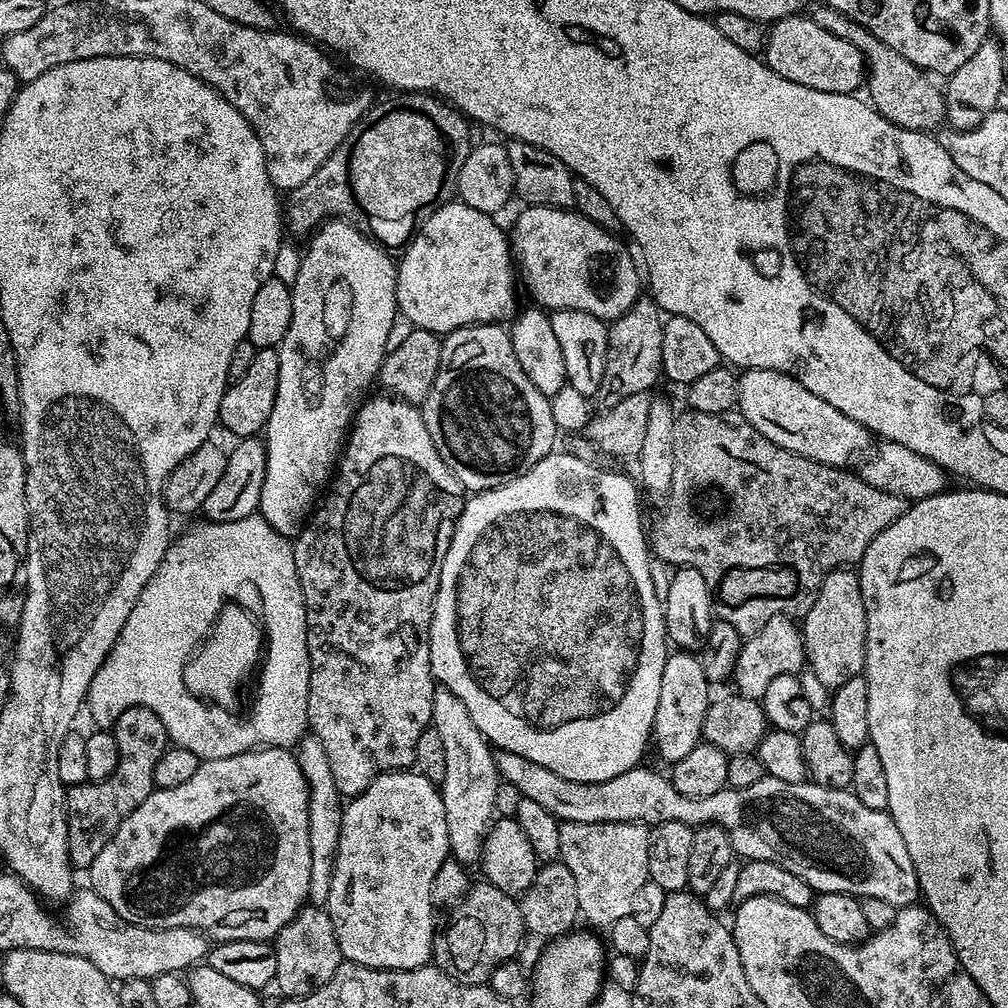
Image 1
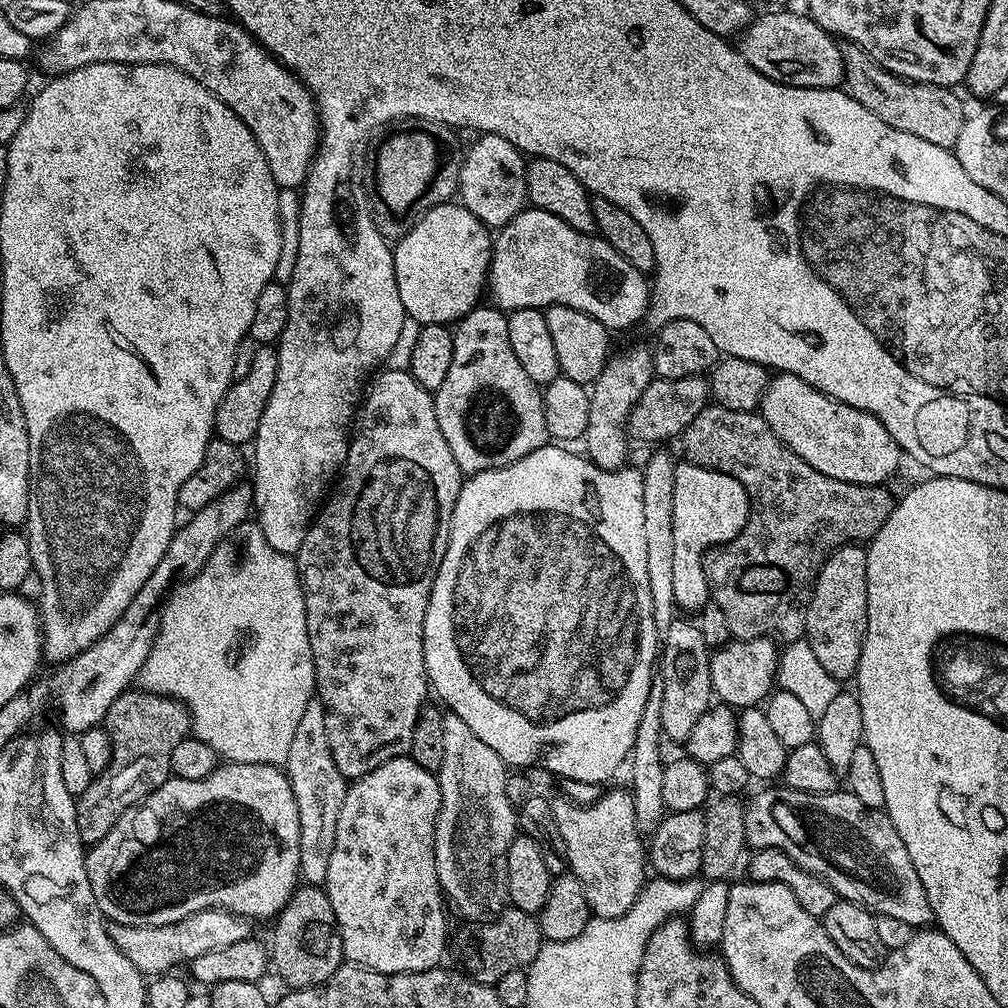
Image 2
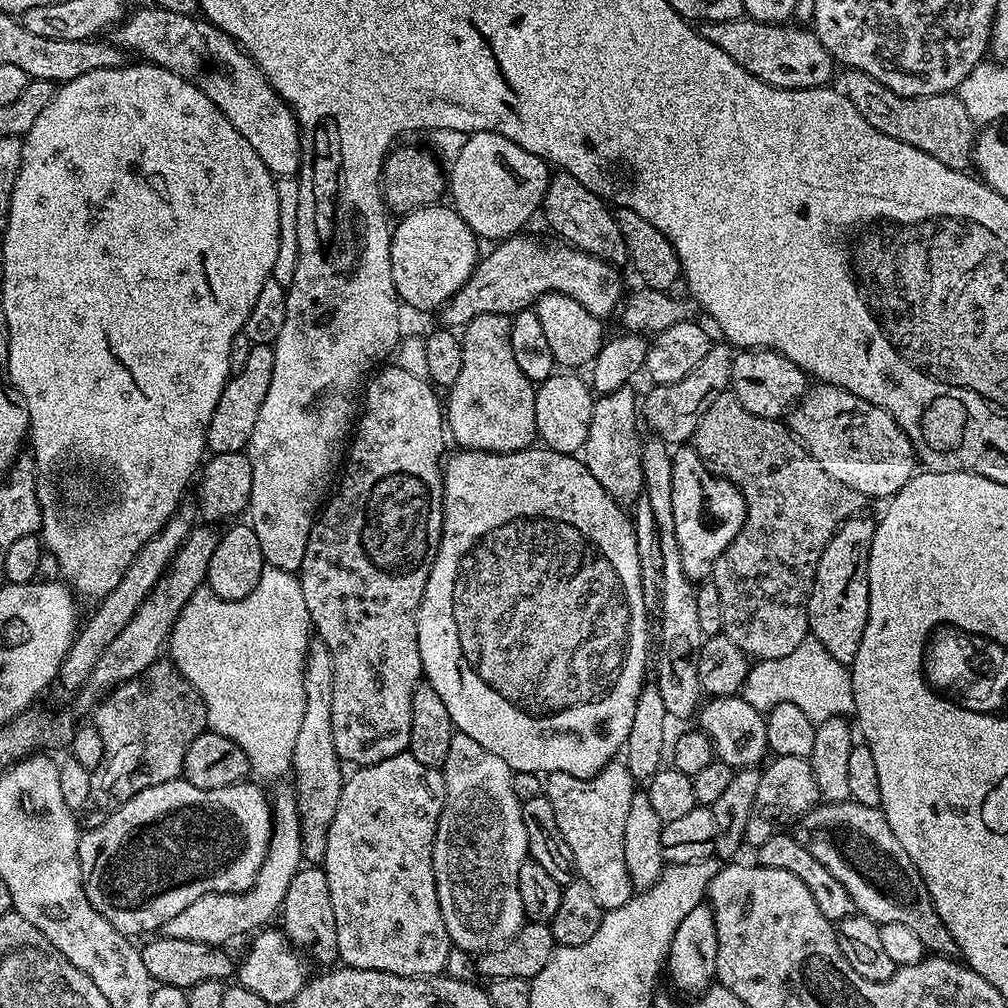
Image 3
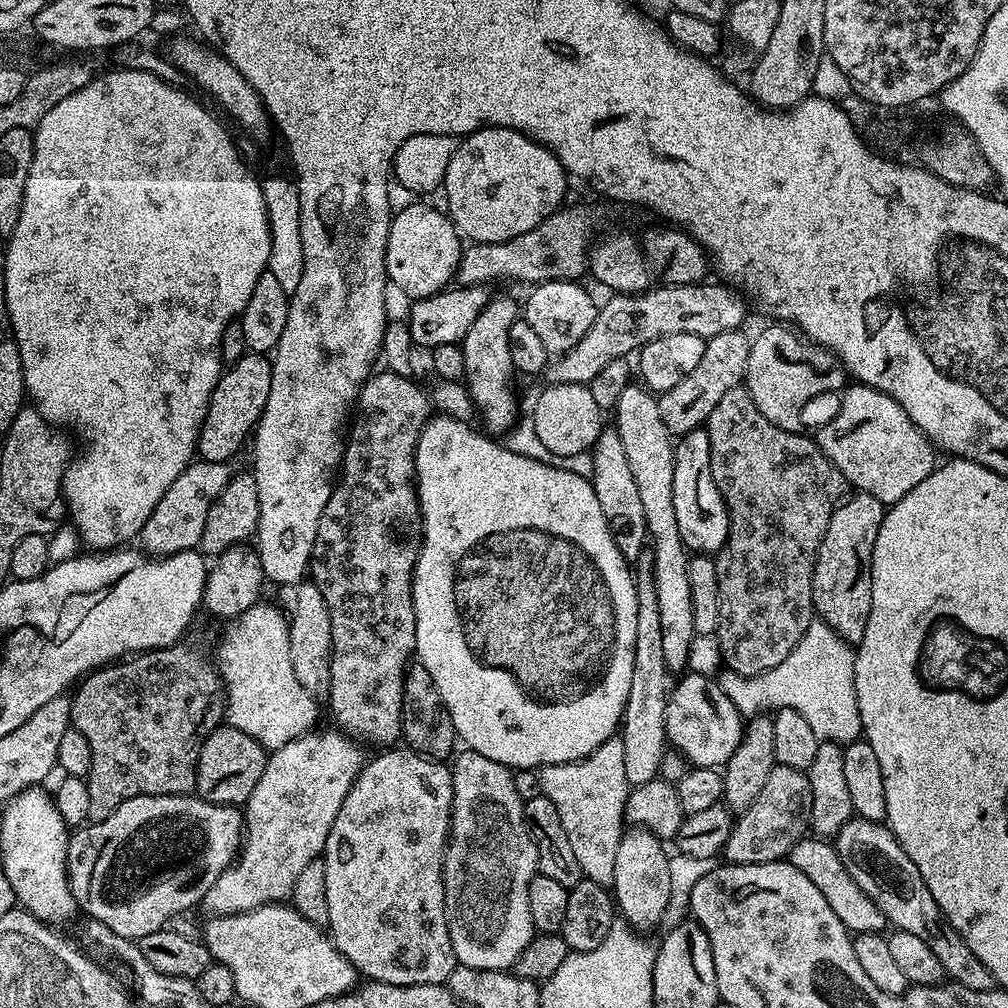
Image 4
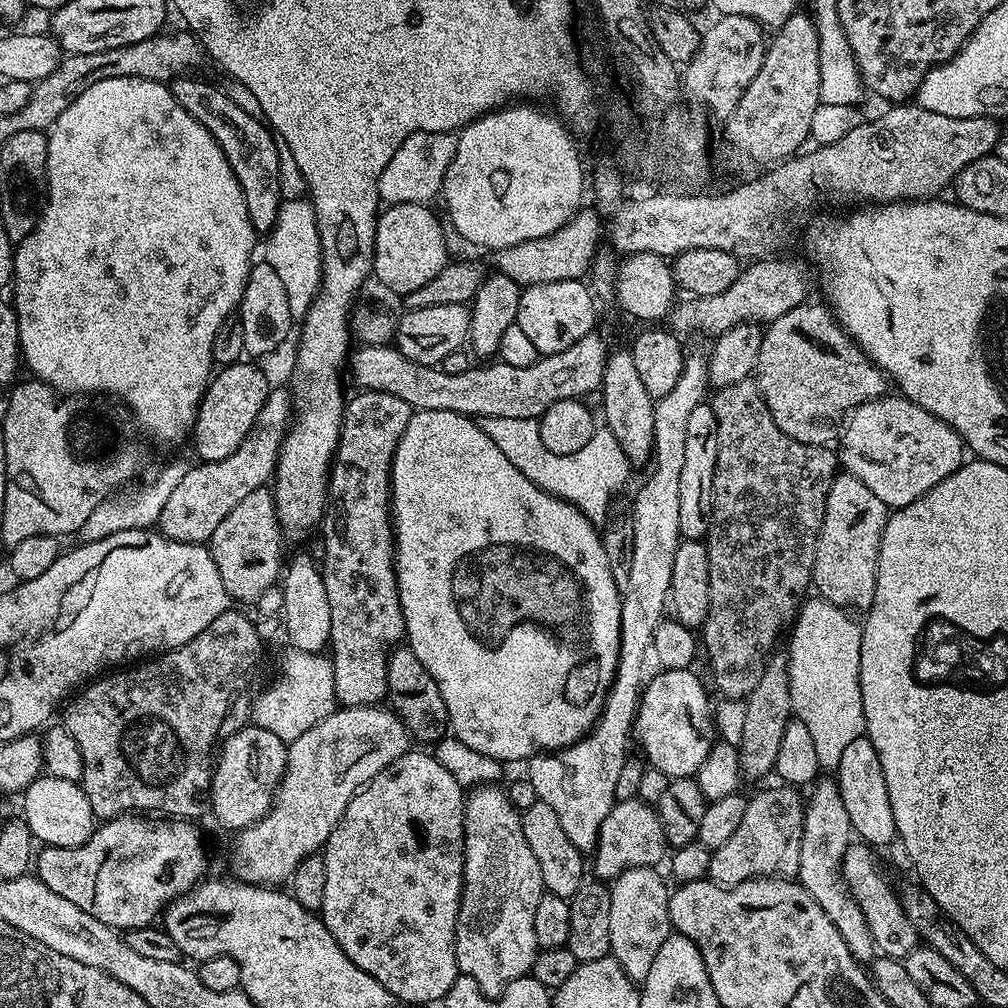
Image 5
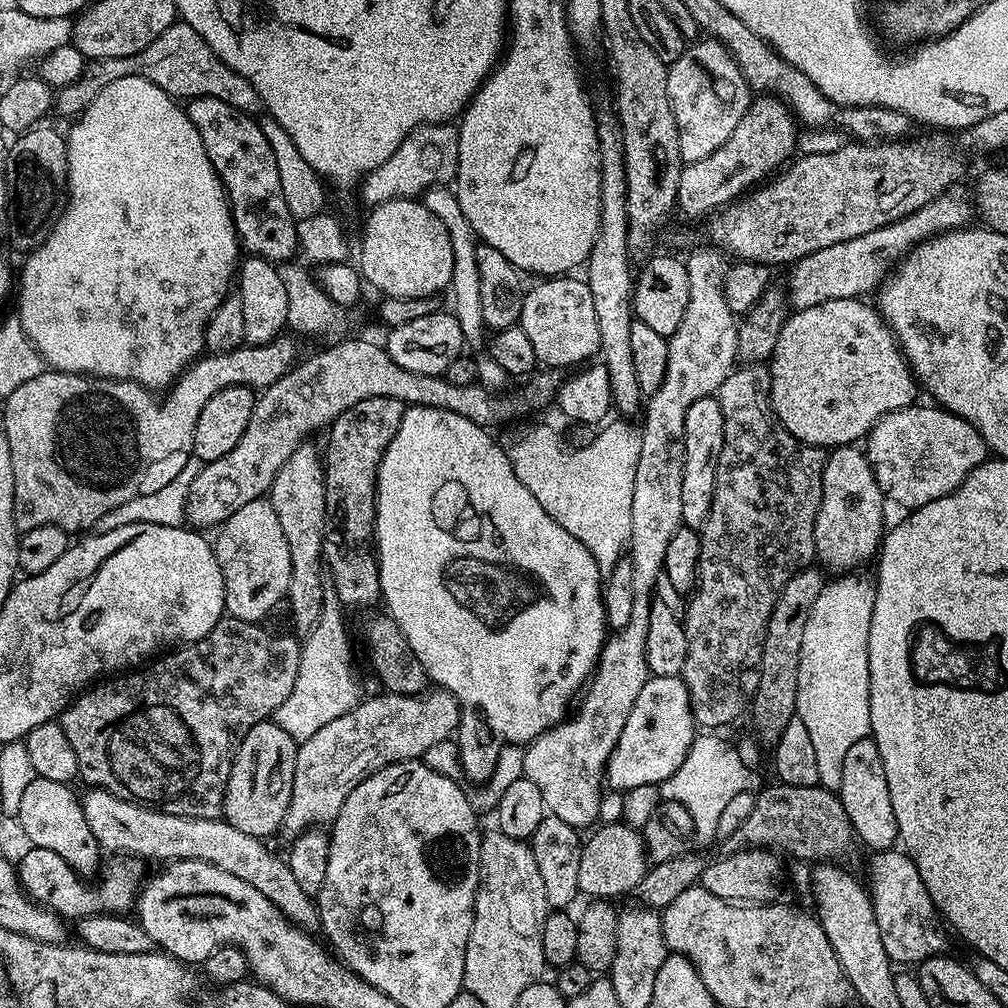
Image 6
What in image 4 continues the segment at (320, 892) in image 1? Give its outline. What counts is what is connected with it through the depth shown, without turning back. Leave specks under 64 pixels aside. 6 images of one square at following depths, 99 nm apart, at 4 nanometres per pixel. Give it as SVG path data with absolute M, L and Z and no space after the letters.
M311 582L295 585L296 597L292 600L292 616L288 620L288 637L290 638L290 666L294 666L294 678L298 678L298 686L306 690L317 702L327 701L330 690L330 666L332 665L332 635L330 634L330 614L326 610L326 600L318 586Z

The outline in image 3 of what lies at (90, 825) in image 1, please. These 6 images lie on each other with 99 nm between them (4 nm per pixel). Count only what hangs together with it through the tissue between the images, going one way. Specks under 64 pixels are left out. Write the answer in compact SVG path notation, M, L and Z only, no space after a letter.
M168 658L157 660L142 674L116 685L95 705L94 711L96 713L90 716L90 720L95 724L98 734L102 734L104 758L107 762L99 764L90 778L88 804L91 807L87 809L89 825L100 823L105 814L120 807L136 792L146 790L150 786L162 786L162 782L181 779L186 746L190 746L190 742L194 742L194 738L198 738L198 734L202 734L208 728L206 706L198 690L181 676L175 664Z

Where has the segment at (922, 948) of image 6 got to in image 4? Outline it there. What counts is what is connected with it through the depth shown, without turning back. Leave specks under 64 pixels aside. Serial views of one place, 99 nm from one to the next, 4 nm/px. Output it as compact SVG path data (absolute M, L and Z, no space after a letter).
M808 834L788 851L786 859L788 863L798 866L798 870L802 870L802 874L806 874L806 878L810 878L814 886L818 886L822 898L826 898L830 910L838 914L838 918L848 927L849 933L883 933L885 931L886 921L882 910L878 910L878 906L864 893L862 886L858 886L858 882L850 878L848 867L844 865L844 859L836 852L835 843Z

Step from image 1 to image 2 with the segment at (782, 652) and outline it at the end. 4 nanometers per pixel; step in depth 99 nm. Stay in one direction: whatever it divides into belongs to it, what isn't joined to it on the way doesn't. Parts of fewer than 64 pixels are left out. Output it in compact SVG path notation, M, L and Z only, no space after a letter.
M756 636L753 640L737 640L717 648L710 656L710 682L715 699L733 710L755 708L767 701L776 684L781 649L770 636Z

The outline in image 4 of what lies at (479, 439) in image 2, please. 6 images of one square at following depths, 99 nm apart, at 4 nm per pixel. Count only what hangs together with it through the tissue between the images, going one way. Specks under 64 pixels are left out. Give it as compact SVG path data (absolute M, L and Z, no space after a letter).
M493 295L482 314L474 318L474 326L466 330L466 338L462 341L466 358L463 383L473 400L479 423L484 423L483 427L492 434L507 433L518 419L516 396L512 393L514 369L510 362L510 326L514 326L521 316L522 308L518 300L516 304L512 296Z

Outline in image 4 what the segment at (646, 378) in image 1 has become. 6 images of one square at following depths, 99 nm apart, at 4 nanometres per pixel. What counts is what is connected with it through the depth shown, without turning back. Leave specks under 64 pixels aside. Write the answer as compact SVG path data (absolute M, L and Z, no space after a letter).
M608 426L603 429L590 455L592 458L590 479L594 486L594 494L598 494L598 506L602 506L602 514L606 514L606 522L610 526L612 537L622 558L635 562L646 552L646 541L649 539L648 523L646 513L642 510L638 485L634 482L634 474L630 470L626 450L622 446L622 438L618 438L615 427Z

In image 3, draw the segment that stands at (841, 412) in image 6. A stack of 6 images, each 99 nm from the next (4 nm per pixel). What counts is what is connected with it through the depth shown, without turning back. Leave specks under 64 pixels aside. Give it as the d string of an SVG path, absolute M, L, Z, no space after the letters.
M769 348L740 350L732 357L730 391L732 395L758 418L780 420L800 403L810 387L810 377L797 364L790 362L781 352L771 352Z

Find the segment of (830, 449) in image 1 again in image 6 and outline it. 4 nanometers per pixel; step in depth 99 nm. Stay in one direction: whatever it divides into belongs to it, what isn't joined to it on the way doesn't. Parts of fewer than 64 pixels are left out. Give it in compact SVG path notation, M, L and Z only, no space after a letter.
M943 406L932 408L899 408L878 421L866 437L866 455L874 470L874 478L883 490L885 497L896 504L901 504L904 510L921 508L926 502L934 502L946 494L950 494L959 486L979 464L989 459L988 443L962 417L948 412Z

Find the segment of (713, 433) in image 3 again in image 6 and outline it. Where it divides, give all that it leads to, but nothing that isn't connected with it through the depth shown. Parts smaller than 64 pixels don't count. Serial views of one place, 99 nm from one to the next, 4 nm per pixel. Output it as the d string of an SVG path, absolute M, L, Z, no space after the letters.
M745 363L732 369L731 374L722 382L722 386L716 391L715 400L722 410L722 422L724 423L724 437L722 438L722 450L718 454L718 466L716 467L716 485L714 486L714 498L710 506L710 514L706 518L700 533L700 561L696 578L698 590L693 591L687 597L688 613L683 613L682 623L686 634L686 662L682 679L690 696L692 717L697 725L704 730L720 730L723 724L736 720L740 715L745 715L746 709L751 705L752 696L758 690L758 674L762 662L762 642L766 634L766 626L770 622L770 614L778 602L781 590L790 582L795 572L807 568L817 559L814 546L814 522L818 514L818 506L822 502L822 474L824 473L825 449L817 448L811 444L802 444L795 440L787 430L780 425L780 419L776 411L772 409L772 395L770 394L770 382L772 374L767 363Z

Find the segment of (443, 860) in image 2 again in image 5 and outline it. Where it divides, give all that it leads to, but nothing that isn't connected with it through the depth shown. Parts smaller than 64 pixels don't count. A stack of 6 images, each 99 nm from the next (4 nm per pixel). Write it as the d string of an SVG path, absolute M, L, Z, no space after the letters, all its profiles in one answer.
M500 786L469 791L464 802L464 889L456 923L456 961L460 975L474 978L480 989L493 998L510 982L531 973L538 955L534 914L545 894L538 858L534 858L526 834L522 834L520 812L510 802L507 791L496 787Z

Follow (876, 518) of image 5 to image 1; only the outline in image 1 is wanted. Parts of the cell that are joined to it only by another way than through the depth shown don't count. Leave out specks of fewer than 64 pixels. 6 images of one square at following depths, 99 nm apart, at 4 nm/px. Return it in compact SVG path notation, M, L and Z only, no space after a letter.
M851 567L836 568L830 574L826 574L820 587L815 589L811 600L812 605L809 606L804 620L802 619L806 664L816 675L818 682L822 682L822 686L835 690L842 686L842 682L850 682L850 678L861 675L866 662L866 606L862 602L860 577Z

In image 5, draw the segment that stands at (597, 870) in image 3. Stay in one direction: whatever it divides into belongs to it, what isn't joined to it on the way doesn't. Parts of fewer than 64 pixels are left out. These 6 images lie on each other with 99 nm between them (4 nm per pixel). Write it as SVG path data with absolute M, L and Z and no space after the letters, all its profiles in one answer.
M685 355L682 378L661 400L654 403L654 450L650 467L647 469L648 477L644 485L636 492L636 501L632 504L630 514L634 522L634 555L632 569L630 570L630 582L622 589L620 597L620 657L616 667L616 678L612 683L612 689L608 692L608 700L604 704L604 711L587 736L583 736L577 744L571 744L569 748L562 748L554 752L537 754L527 761L526 778L534 786L536 798L551 806L554 814L562 821L562 830L566 830L570 842L581 854L595 853L596 843L602 830L602 822L606 822L606 814L610 814L613 804L616 803L615 786L618 776L622 771L625 760L629 759L628 739L634 736L636 711L640 709L640 694L644 690L646 675L644 671L650 664L652 652L652 639L654 630L665 619L666 609L670 604L670 573L674 570L674 554L678 550L680 541L680 527L678 526L678 485L682 478L682 465L686 458L686 421L690 419L690 413L694 406L705 403L710 392L709 357Z

